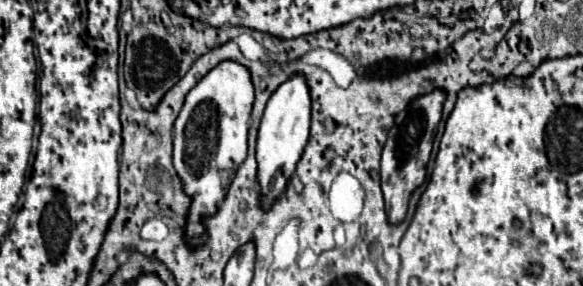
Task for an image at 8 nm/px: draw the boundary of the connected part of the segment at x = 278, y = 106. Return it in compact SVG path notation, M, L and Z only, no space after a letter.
M295 74L285 80L269 98L265 106L265 114L259 126L257 138L257 164L259 164L259 186L261 186L261 202L263 208L271 206L271 202L285 190L291 180L295 166L303 154L303 148L309 138L309 120L311 120L311 90L305 74Z

